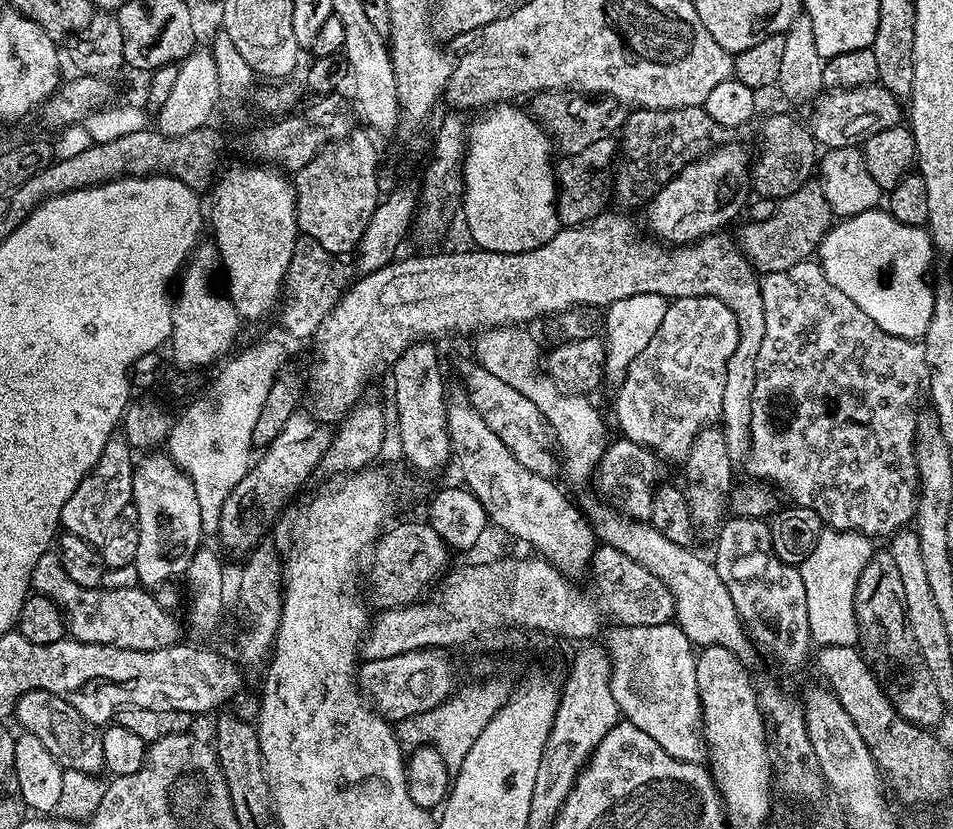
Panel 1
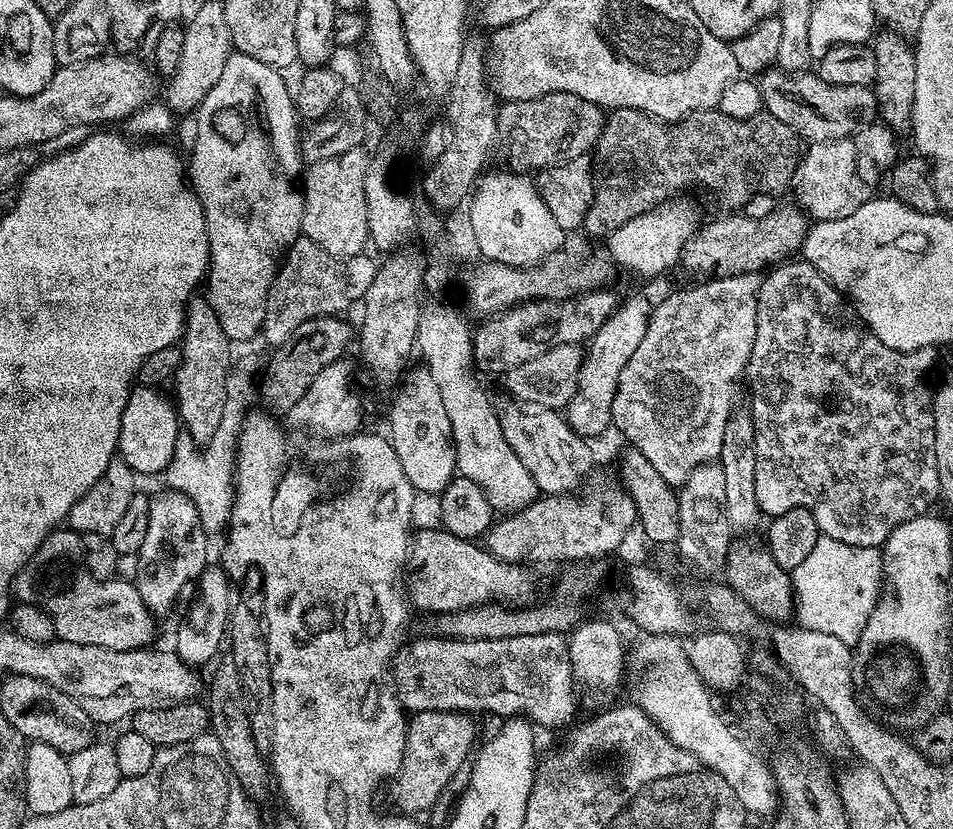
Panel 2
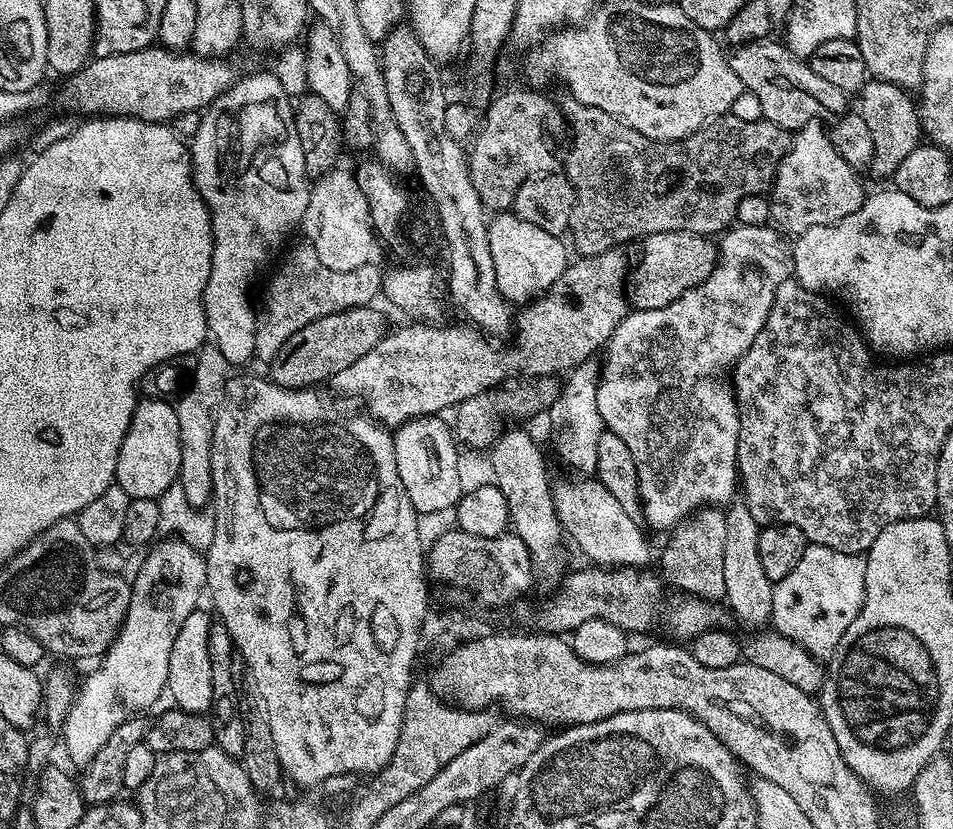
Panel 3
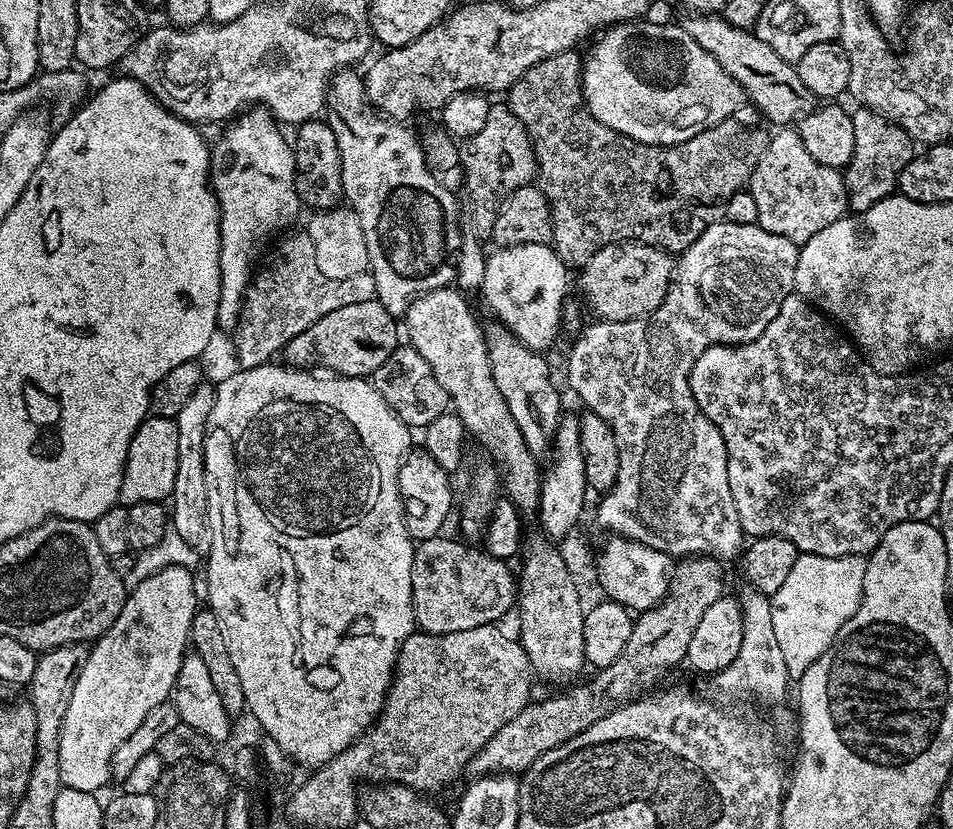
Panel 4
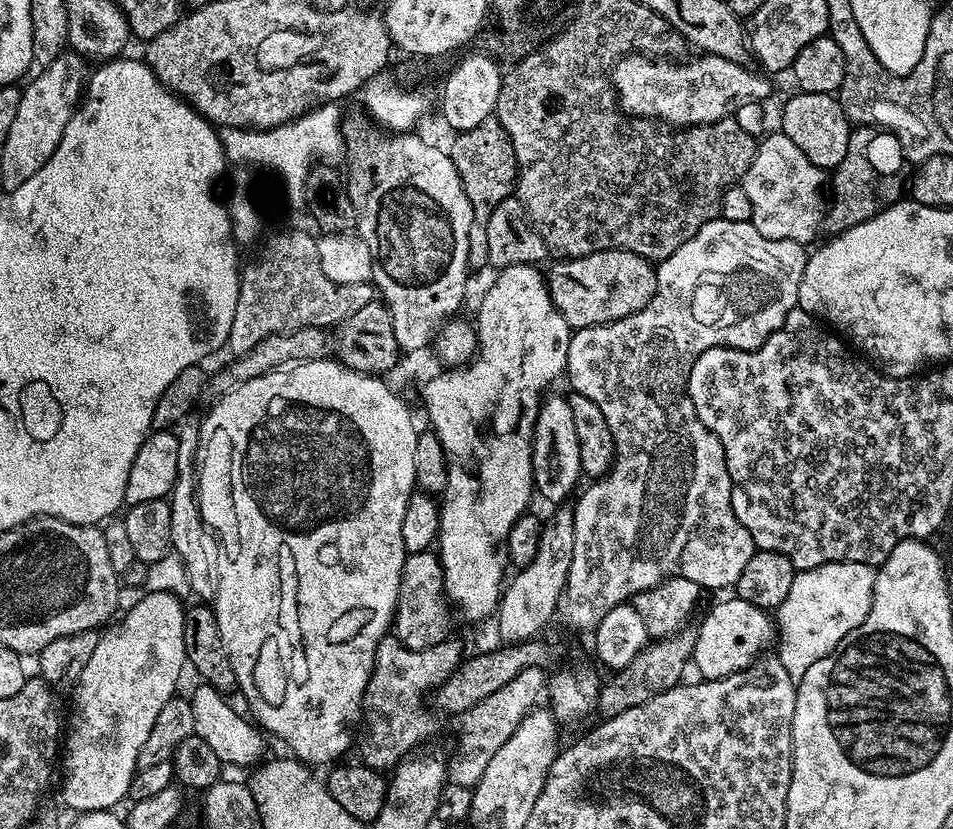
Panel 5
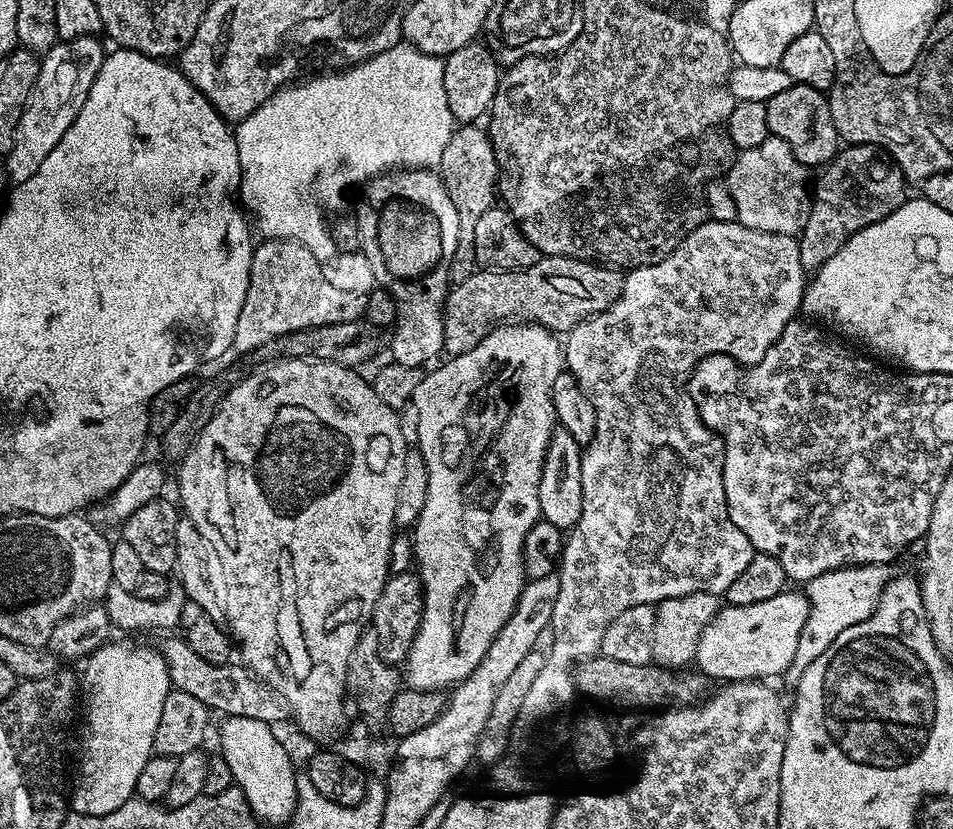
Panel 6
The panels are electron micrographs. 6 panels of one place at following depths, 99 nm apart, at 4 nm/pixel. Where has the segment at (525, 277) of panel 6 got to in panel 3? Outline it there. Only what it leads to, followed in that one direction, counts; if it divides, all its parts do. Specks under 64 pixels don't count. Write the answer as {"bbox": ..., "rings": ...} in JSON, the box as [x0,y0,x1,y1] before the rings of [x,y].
{"bbox":[626,232,718,312],"rings":[[[659,232],[643,237],[640,261],[635,261],[626,284],[631,307],[641,312],[665,308],[686,290],[701,284],[718,263],[718,248],[712,243],[709,237],[695,236],[693,232]]]}

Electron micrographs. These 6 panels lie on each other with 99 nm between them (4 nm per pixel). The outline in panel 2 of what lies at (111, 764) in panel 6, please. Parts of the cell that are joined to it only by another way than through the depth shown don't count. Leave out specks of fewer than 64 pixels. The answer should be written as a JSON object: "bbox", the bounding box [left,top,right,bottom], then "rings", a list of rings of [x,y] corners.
{"bbox":[134,490,209,614],"rings":[[[165,490],[161,496],[153,495],[150,506],[150,526],[146,526],[146,538],[138,553],[137,576],[134,581],[142,602],[154,614],[168,612],[180,591],[188,583],[199,581],[205,568],[209,567],[208,540],[194,502],[183,492]]]}

